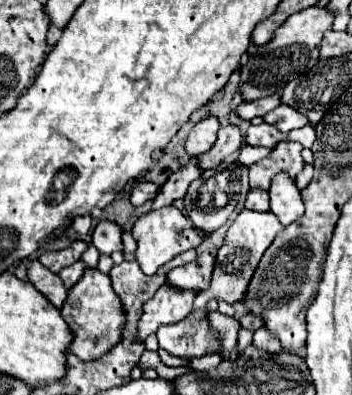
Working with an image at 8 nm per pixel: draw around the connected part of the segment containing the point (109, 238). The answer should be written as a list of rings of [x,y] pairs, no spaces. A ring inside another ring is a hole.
[[[99,221],[99,225],[93,231],[93,245],[99,249],[99,253],[111,255],[113,251],[123,251],[121,243],[121,227],[111,221]]]

